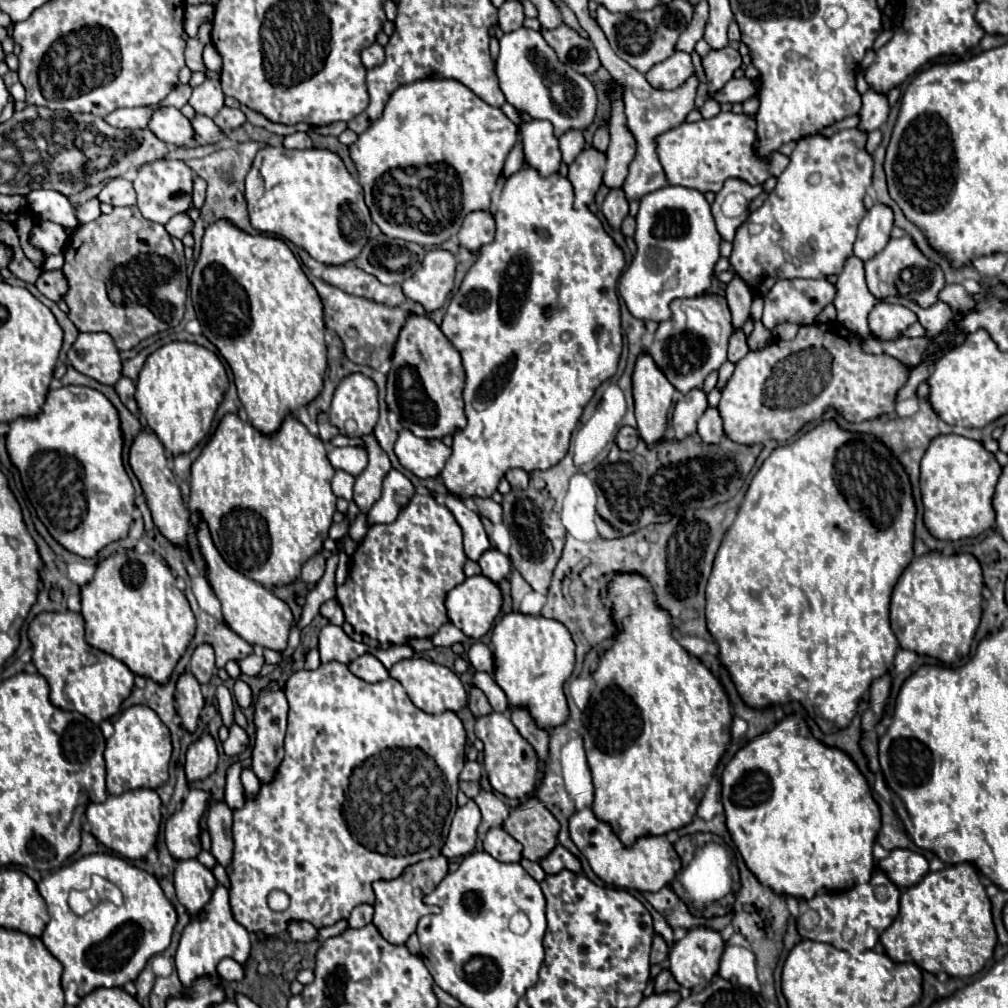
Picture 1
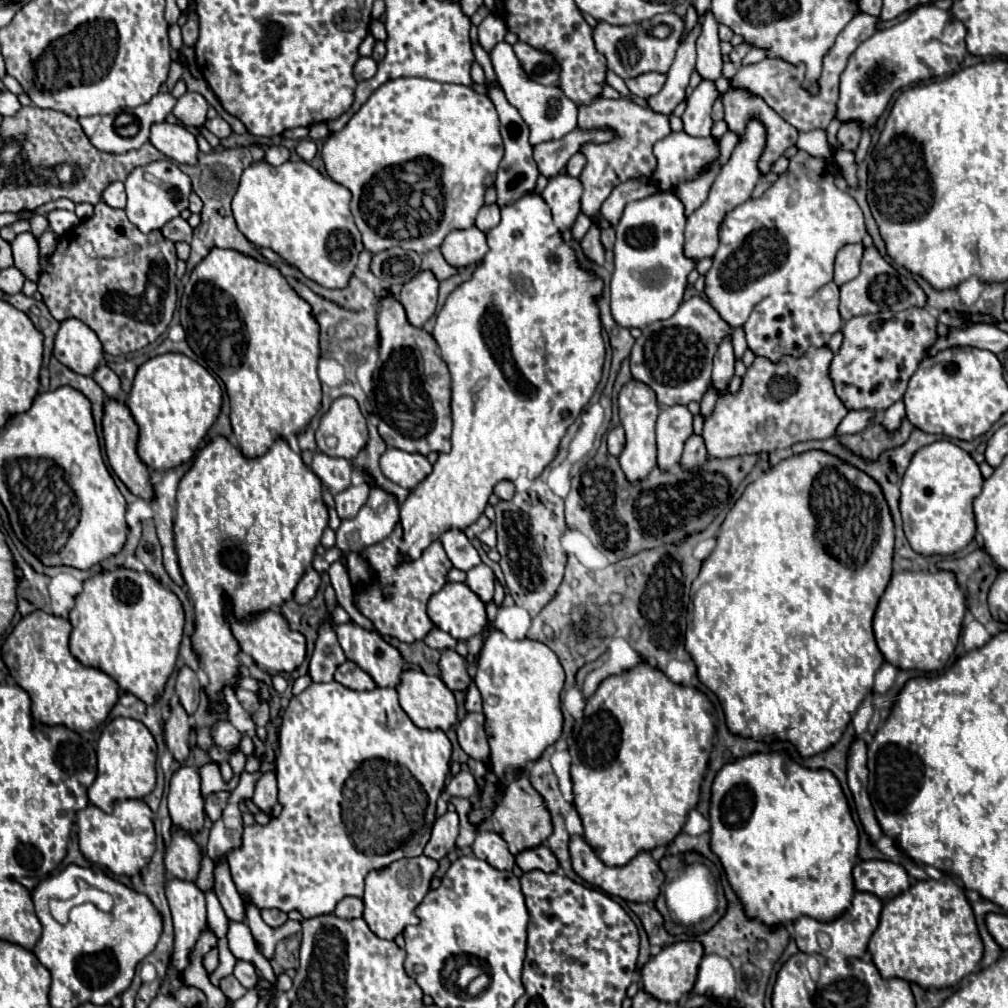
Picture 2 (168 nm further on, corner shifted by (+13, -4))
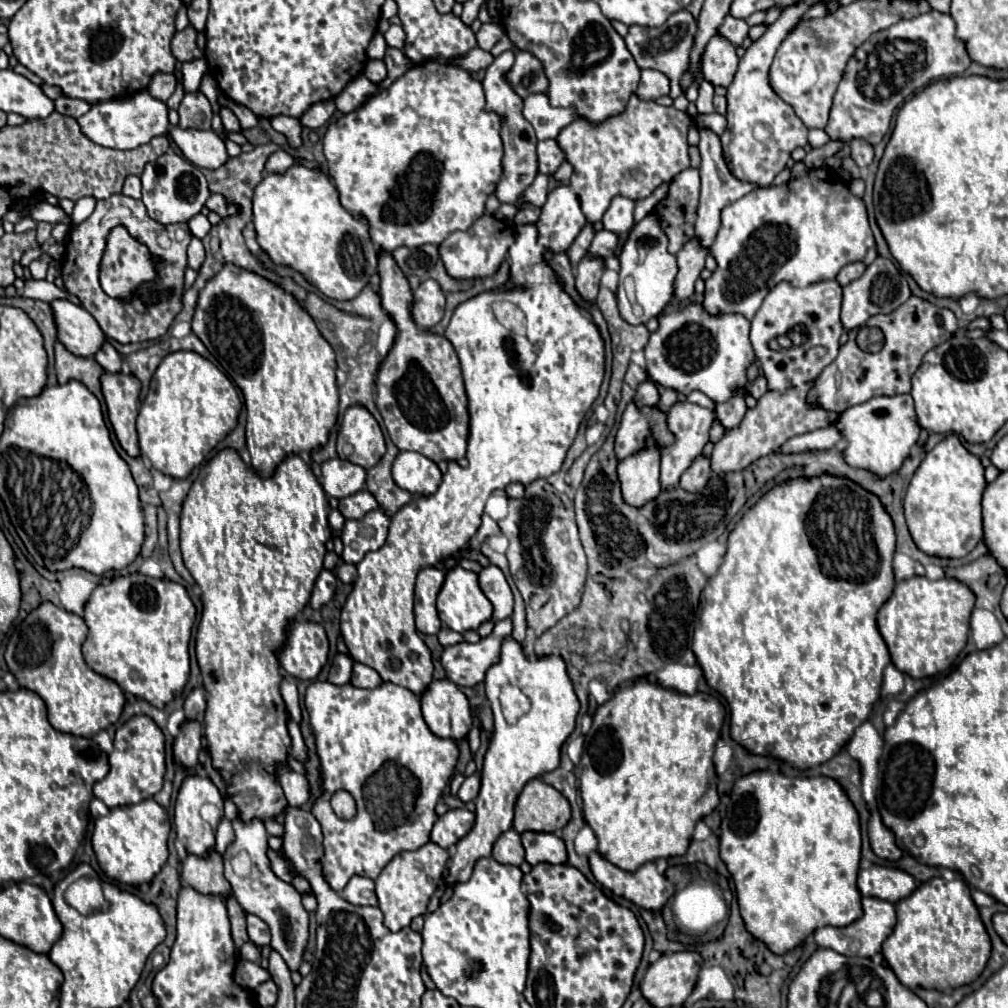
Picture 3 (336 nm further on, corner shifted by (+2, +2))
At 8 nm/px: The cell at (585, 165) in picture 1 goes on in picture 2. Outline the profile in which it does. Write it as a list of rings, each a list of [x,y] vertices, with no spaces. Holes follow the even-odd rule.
[[[567,173],[555,175],[549,179],[545,191],[541,193],[543,201],[551,207],[553,223],[563,233],[571,229],[573,221],[579,215],[579,199],[581,199],[583,185],[579,179],[569,177]]]

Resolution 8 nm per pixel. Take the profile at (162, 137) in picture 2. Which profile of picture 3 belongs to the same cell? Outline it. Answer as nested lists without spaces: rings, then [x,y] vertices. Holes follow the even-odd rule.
[[[172,127],[170,137],[180,147],[184,157],[196,167],[218,169],[228,159],[224,141],[214,131]]]

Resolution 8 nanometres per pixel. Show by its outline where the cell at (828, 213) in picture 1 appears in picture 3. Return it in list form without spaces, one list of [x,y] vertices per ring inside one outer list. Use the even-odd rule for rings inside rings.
[[[810,169],[792,183],[758,189],[724,207],[718,235],[710,247],[718,267],[706,281],[702,305],[710,313],[740,313],[752,319],[766,293],[780,281],[808,287],[816,281],[836,279],[846,263],[864,259],[872,245],[874,235],[864,201],[854,197],[834,171]]]

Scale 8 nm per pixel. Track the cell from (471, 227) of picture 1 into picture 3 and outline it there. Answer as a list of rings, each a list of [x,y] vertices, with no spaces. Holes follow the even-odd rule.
[[[482,215],[468,231],[450,233],[440,243],[438,251],[446,265],[446,271],[454,279],[474,279],[474,277],[488,277],[496,273],[498,265],[506,257],[510,243],[514,243],[514,227],[510,227],[506,221],[500,221],[492,215]]]

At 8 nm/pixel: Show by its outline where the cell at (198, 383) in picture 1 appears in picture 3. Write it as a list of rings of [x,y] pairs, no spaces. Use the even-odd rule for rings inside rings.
[[[194,351],[168,353],[158,365],[138,413],[138,445],[150,465],[184,479],[236,427],[240,397],[232,381]]]

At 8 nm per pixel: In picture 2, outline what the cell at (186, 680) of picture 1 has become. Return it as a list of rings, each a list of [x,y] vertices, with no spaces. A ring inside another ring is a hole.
[[[179,707],[177,715],[171,715],[165,723],[165,743],[167,749],[173,753],[173,757],[183,763],[189,757],[189,715],[183,707]]]

